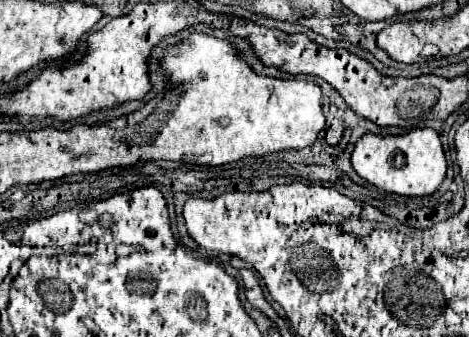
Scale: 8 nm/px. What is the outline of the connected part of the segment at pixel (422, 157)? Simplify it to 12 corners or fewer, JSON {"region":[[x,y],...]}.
{"region":[[433,128],[365,134],[351,164],[399,196],[433,194],[447,162]]}

